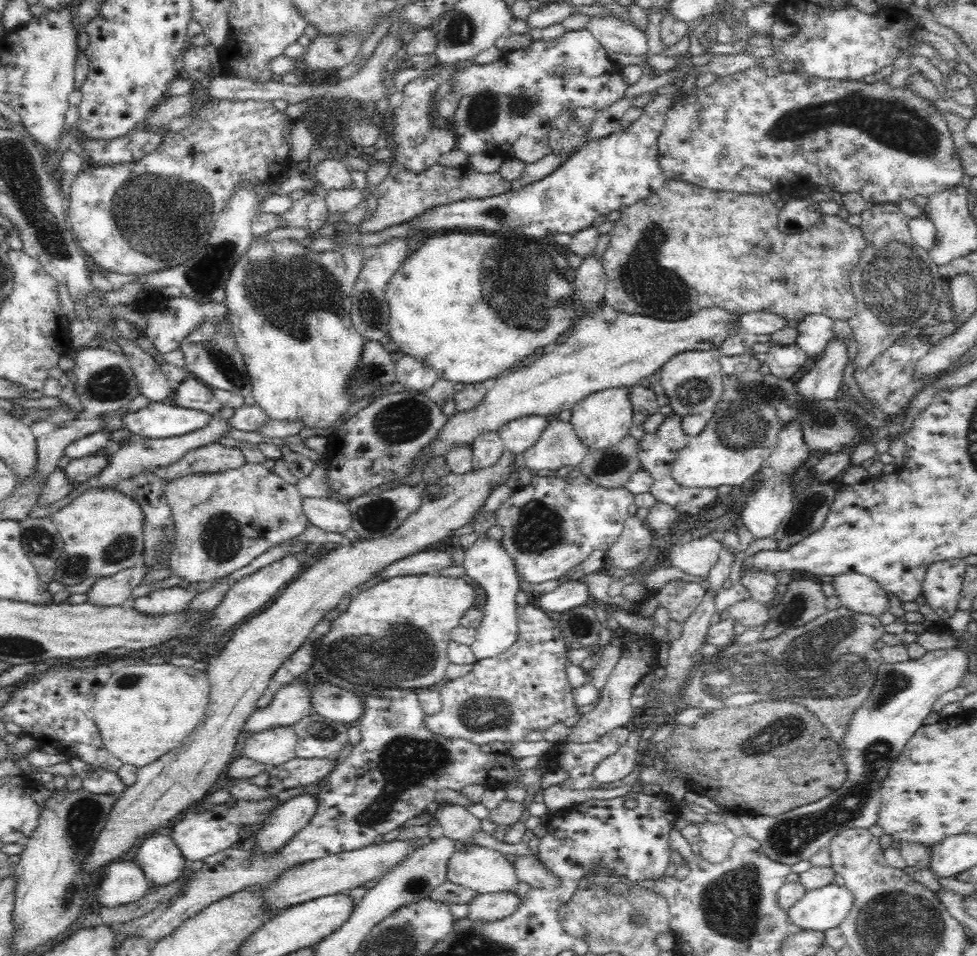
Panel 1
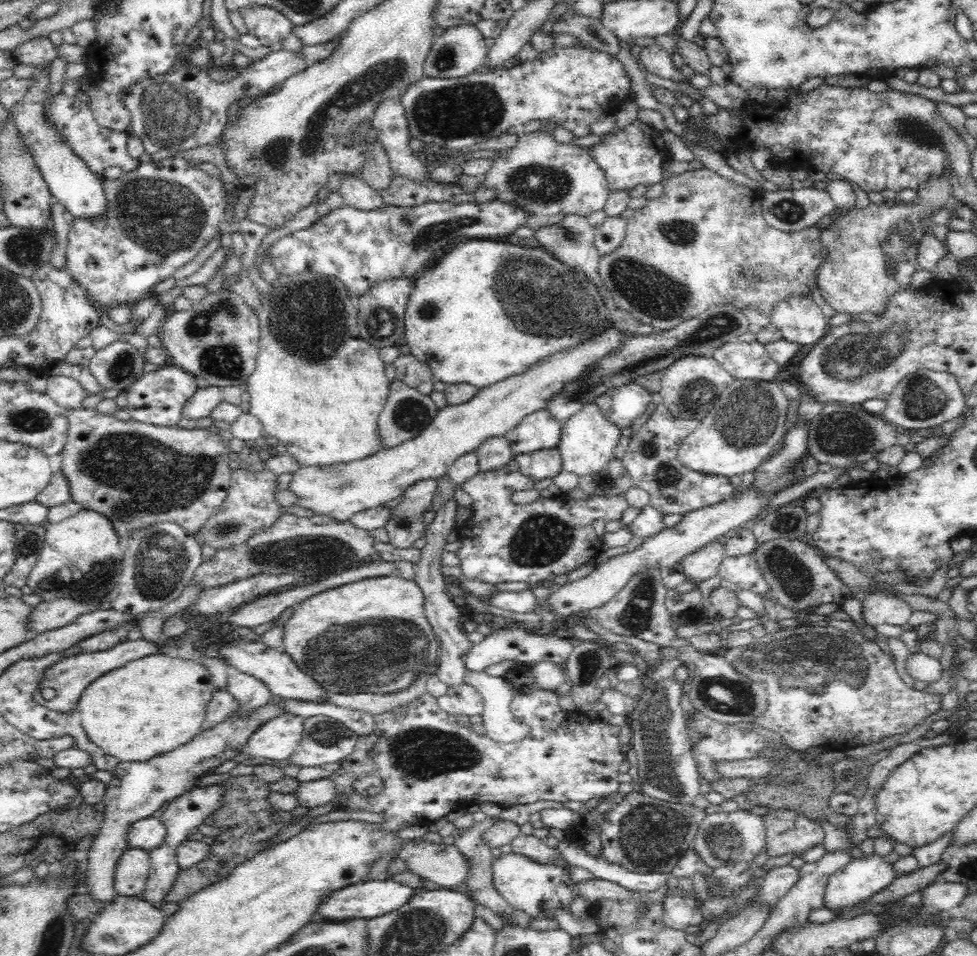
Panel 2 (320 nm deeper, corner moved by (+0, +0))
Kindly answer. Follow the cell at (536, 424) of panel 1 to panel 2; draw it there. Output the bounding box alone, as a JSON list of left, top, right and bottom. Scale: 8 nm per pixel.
[505,410,562,454]

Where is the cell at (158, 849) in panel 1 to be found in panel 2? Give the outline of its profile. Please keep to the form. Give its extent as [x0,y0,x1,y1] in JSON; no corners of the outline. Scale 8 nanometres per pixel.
[127,818,166,852]

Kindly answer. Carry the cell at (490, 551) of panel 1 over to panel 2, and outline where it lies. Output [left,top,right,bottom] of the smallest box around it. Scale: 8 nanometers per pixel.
[464,622,573,672]

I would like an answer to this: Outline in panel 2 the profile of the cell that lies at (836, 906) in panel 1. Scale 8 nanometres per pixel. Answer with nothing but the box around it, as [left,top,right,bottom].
[824,852,896,913]

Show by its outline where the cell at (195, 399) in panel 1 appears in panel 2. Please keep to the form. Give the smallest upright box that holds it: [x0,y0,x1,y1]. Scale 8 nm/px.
[126,365,197,427]

